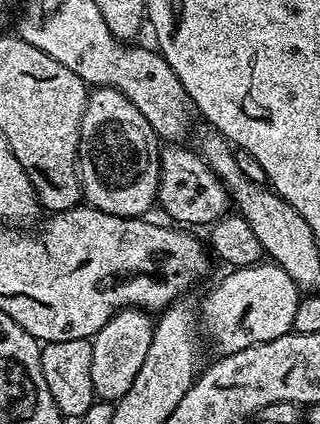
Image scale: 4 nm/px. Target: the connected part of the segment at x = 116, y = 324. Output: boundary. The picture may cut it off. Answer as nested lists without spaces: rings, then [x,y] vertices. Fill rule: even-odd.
[[[140,308],[117,311],[92,339],[91,381],[94,396],[102,402],[115,403],[127,393],[139,369],[146,361],[150,349],[154,324],[152,318]]]

